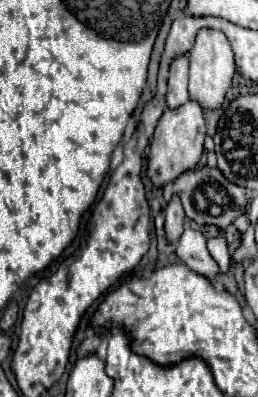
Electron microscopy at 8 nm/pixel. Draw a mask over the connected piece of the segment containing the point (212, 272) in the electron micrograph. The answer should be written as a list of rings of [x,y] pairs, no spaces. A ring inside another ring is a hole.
[[[185,228],[185,232],[181,234],[179,242],[177,242],[177,258],[189,266],[193,272],[197,274],[205,274],[205,278],[213,280],[219,272],[217,262],[213,260],[213,256],[209,254],[207,246],[205,246],[205,236],[197,230]]]

